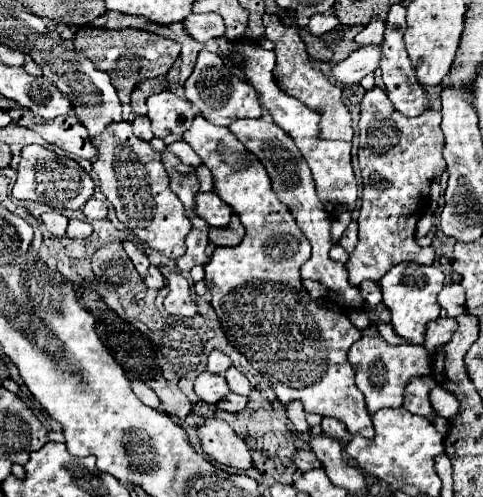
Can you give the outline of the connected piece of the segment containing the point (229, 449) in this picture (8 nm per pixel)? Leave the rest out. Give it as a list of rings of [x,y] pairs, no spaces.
[[[205,418],[203,426],[197,430],[205,454],[209,454],[215,462],[237,470],[247,470],[253,466],[247,444],[223,420]]]

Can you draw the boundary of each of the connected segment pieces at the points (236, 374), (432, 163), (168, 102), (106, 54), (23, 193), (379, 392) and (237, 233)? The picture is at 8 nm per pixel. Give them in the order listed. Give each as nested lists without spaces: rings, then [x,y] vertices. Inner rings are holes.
[[[231,366],[227,372],[225,372],[225,378],[227,378],[227,384],[233,392],[237,394],[243,394],[243,396],[249,396],[249,380],[235,368]]]
[[[381,88],[369,90],[361,100],[361,148],[359,148],[359,166],[363,176],[363,206],[359,212],[359,242],[355,250],[349,254],[349,262],[345,264],[349,272],[351,286],[359,286],[363,280],[381,280],[387,270],[399,262],[414,261],[431,266],[436,253],[433,247],[421,247],[415,238],[415,224],[423,216],[423,210],[429,208],[429,188],[431,180],[439,170],[445,170],[443,162],[443,132],[439,128],[441,114],[437,110],[425,110],[419,118],[407,118],[397,112],[387,94]]]
[[[169,90],[153,94],[147,100],[147,108],[153,134],[155,138],[161,138],[165,144],[179,142],[195,118],[191,102]]]
[[[83,26],[77,30],[77,36],[73,42],[75,42],[75,48],[81,50],[95,64],[95,68],[99,68],[111,76],[111,82],[119,94],[121,104],[123,104],[123,118],[125,120],[133,118],[133,112],[129,106],[129,98],[131,98],[133,88],[141,80],[165,76],[181,52],[179,42],[169,40],[165,36],[157,36],[147,30],[135,30],[135,28],[109,30],[109,28],[97,28],[97,26]]]
[[[39,144],[25,146],[19,160],[19,178],[13,186],[13,196],[19,200],[33,200],[47,204],[51,208],[71,208],[79,210],[93,196],[93,180],[91,176],[71,158],[59,156]]]
[[[375,326],[363,330],[361,340],[357,340],[349,350],[349,362],[355,370],[355,386],[363,392],[369,414],[375,414],[381,408],[399,408],[403,404],[403,390],[407,382],[415,376],[431,374],[435,352],[429,352],[423,346],[413,344],[387,344]]]
[[[237,214],[231,216],[229,226],[209,228],[209,242],[213,242],[215,246],[235,246],[243,240],[243,236],[245,236],[245,228]]]

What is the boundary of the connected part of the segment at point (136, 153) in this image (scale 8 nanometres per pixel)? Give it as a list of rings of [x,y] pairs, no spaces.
[[[125,120],[113,122],[101,134],[91,136],[91,144],[99,150],[99,156],[93,162],[93,170],[97,172],[97,176],[101,180],[101,192],[113,204],[119,222],[123,222],[139,240],[147,242],[149,248],[159,250],[169,258],[183,256],[185,254],[185,236],[191,230],[191,220],[187,220],[185,206],[181,204],[177,194],[173,194],[173,190],[169,188],[169,176],[167,176],[165,166],[163,166],[163,162],[159,158],[159,152],[155,152],[149,142],[139,140],[133,134],[133,126],[129,122],[125,122]]]

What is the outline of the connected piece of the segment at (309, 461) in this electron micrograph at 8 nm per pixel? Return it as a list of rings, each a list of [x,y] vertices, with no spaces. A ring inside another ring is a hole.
[[[297,450],[295,464],[297,464],[297,468],[301,472],[307,472],[307,470],[313,470],[313,468],[319,468],[321,466],[321,462],[317,460],[317,456],[311,450]]]

